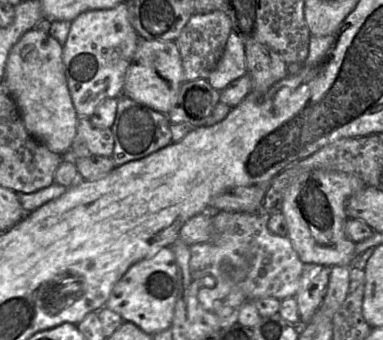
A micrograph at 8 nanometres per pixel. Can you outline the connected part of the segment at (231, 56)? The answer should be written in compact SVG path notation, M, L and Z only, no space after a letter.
M232 30L221 59L207 79L214 89L221 91L247 73L244 45L242 39Z

